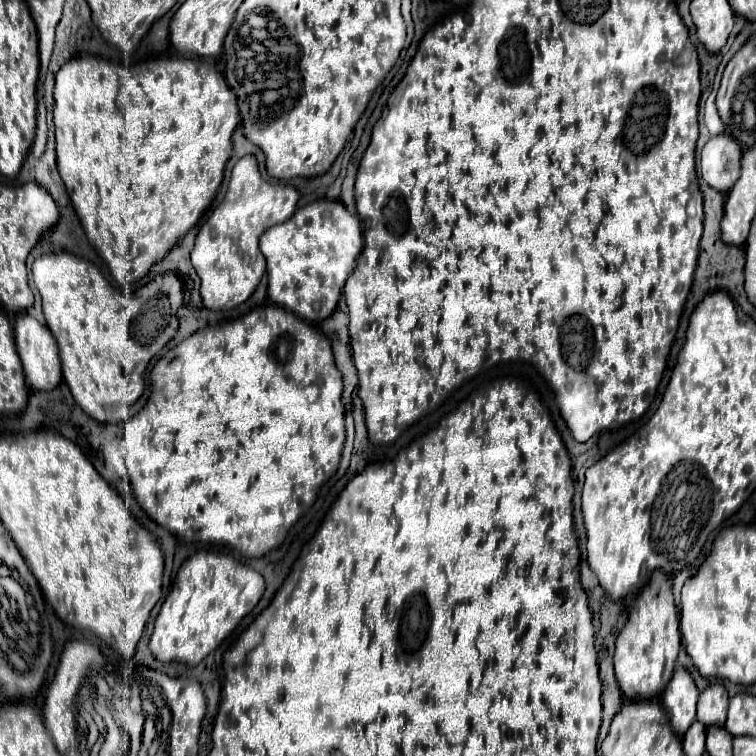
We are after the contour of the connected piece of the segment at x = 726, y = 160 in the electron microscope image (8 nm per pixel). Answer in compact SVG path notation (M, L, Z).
M728 134L712 136L702 148L702 178L718 192L726 194L738 180L742 146Z

